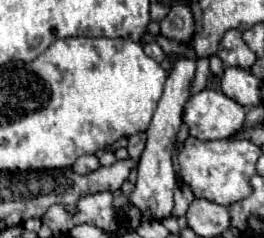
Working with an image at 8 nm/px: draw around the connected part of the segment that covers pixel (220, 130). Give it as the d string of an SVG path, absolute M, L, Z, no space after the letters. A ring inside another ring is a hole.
M204 89L190 97L184 113L190 135L202 141L218 141L238 135L244 129L244 119L246 107L216 89Z

